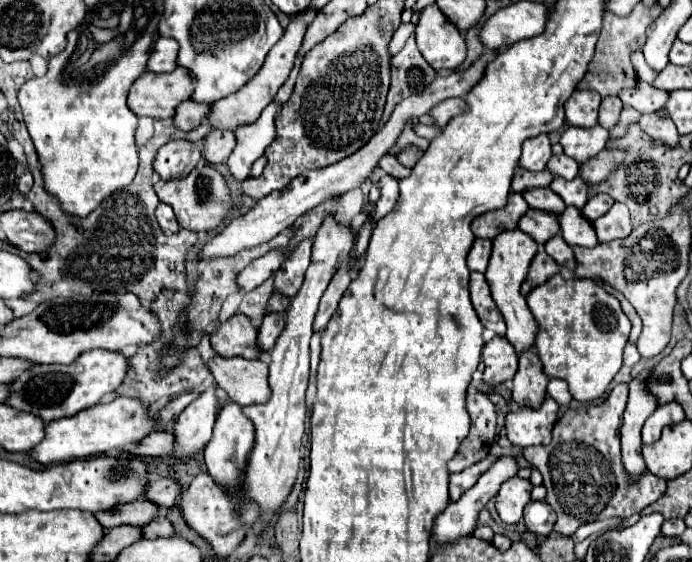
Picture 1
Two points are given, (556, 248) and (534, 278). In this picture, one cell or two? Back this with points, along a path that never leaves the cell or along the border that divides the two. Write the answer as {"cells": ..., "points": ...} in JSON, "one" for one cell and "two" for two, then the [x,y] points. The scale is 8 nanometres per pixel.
{"cells":"two","points":[[543,244],[546,253],[548,253],[548,255],[550,255],[550,257],[552,257],[552,259],[556,261],[556,263],[559,263],[559,265]]}

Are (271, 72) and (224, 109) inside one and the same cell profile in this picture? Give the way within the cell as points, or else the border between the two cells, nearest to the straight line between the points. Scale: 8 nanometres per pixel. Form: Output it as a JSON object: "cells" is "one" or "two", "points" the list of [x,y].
{"cells":"one","points":[[254,98]]}

